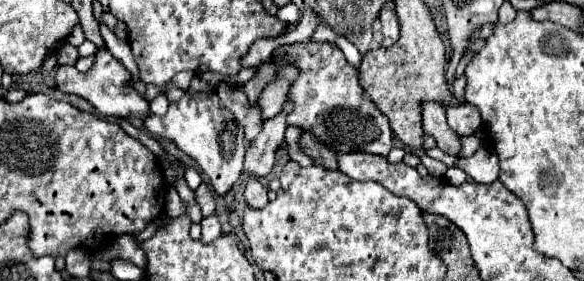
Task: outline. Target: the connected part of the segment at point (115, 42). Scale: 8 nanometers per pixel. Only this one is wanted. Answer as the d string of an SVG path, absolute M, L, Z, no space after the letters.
M99 23L99 28L107 49L130 71L129 82L134 85L139 80L139 66L134 61L129 42L127 40L120 41L104 23Z

